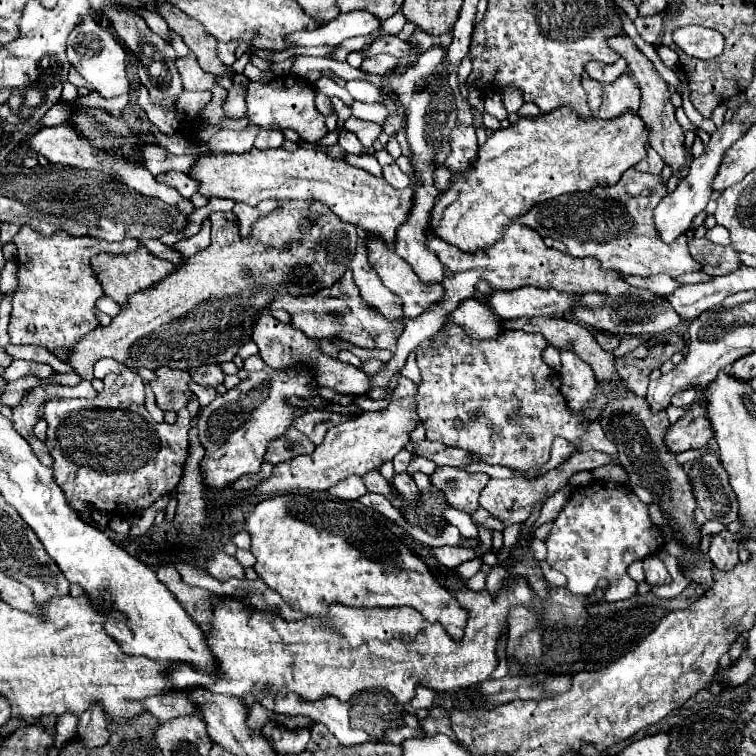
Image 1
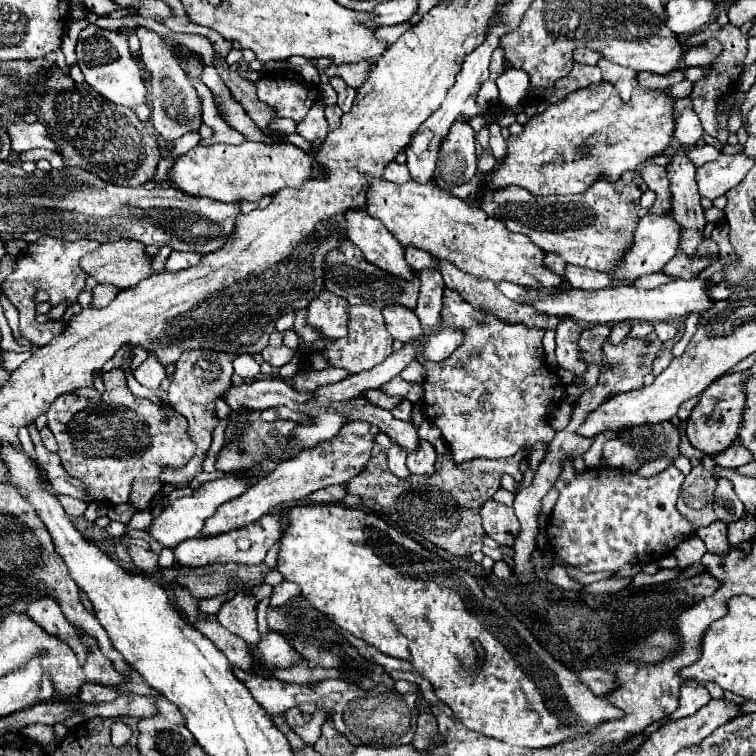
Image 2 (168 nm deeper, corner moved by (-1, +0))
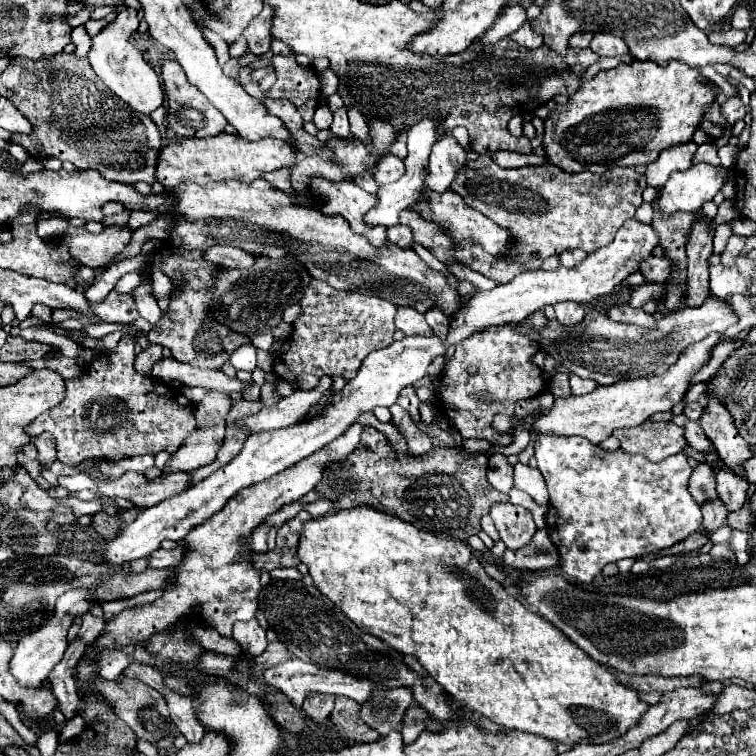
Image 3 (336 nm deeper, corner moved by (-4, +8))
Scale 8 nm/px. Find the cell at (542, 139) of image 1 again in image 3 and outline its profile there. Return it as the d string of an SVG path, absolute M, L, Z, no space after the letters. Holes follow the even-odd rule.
M633 61L631 65L621 63L615 69L599 71L591 81L585 81L565 105L555 105L551 115L547 115L543 121L543 151L547 163L563 167L565 173L591 171L601 175L619 165L641 165L655 161L661 149L691 141L699 121L703 119L705 107L713 101L711 89L701 85L703 79L705 77L697 69L685 67L685 63L677 61L665 67L649 61Z

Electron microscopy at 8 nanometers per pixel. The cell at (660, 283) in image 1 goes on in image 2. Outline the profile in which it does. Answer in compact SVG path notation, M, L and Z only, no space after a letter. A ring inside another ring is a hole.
M566 265L564 279L576 289L602 289L602 287L612 285L612 279L606 273L590 271L590 269L578 267L578 265Z

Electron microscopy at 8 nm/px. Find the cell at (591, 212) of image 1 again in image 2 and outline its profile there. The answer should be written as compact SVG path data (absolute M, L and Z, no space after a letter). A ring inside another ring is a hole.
M626 171L618 181L600 179L580 195L536 197L522 187L510 185L504 189L478 189L478 193L470 195L466 201L502 221L508 231L530 237L530 241L544 253L556 253L566 263L608 273L626 253L626 245L630 245L630 233L640 219L640 195L644 191L646 183L640 173Z

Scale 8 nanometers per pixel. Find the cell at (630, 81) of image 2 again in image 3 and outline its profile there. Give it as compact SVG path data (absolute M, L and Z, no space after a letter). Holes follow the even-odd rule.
M597 33L591 41L591 51L595 51L599 57L617 57L617 55L627 55L625 41L613 35Z

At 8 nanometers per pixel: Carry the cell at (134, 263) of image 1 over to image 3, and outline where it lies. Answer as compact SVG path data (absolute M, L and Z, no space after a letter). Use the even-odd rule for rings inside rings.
M111 225L105 231L93 235L83 227L69 227L69 251L71 255L91 269L105 269L121 259L123 249L131 241L133 231L129 227Z

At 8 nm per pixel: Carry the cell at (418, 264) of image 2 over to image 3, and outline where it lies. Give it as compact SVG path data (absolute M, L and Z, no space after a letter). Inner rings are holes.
M397 225L397 227L389 227L387 229L387 237L391 243L395 245L405 245L405 247L411 247L415 241L413 241L413 233L409 231L409 227L405 225Z

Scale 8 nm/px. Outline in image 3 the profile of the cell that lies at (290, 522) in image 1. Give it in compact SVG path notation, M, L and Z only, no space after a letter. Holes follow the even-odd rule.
M359 505L359 507L353 507L353 509L329 513L325 517L321 517L321 519L305 521L303 533L301 533L299 545L297 545L297 557L299 557L301 563L305 563L309 567L309 575L313 577L315 587L327 599L331 599L357 627L361 627L361 631L367 631L369 635L375 635L377 639L381 639L383 643L387 643L389 647L393 647L399 653L417 657L419 663L427 669L427 673L463 709L473 711L477 715L485 715L487 719L493 719L493 723L497 723L497 725L501 725L505 729L517 729L517 731L523 731L523 733L539 735L539 737L545 737L549 741L567 743L567 745L577 745L577 743L609 743L609 741L621 737L629 727L633 727L639 721L639 717L649 709L649 705L639 699L639 693L635 689L621 687L615 681L613 673L605 665L593 661L575 643L571 643L557 627L553 627L547 619L539 617L537 613L529 611L517 597L509 595L501 583L493 581L485 573L485 569L479 563L479 559L473 555L471 547L461 543L461 541L457 541L457 539L437 537L433 533L427 533L427 531L421 531L421 529L413 527L411 523L405 523L403 519L397 519L395 515L387 515L387 513L381 513L381 511L373 509L373 507Z

